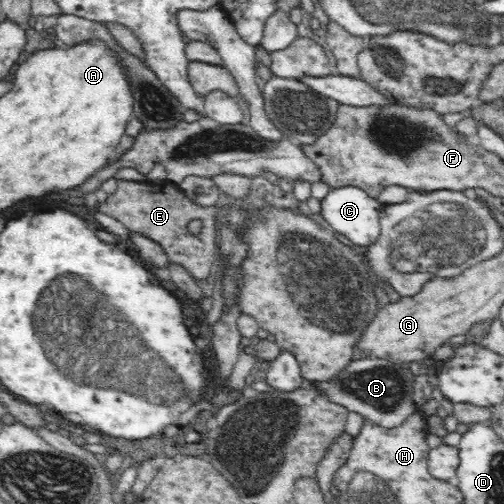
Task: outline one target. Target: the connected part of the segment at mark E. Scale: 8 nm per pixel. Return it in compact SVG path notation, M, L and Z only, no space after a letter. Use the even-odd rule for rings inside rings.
M117 180L117 189L109 194L105 202L97 209L120 220L130 231L146 235L168 255L170 262L178 264L179 268L186 268L188 273L196 280L208 279L212 274L212 266L216 260L216 247L218 228L214 220L213 207L198 206L174 181L164 180L161 183L144 181ZM191 218L202 220L203 229L200 233L190 233L185 226Z

